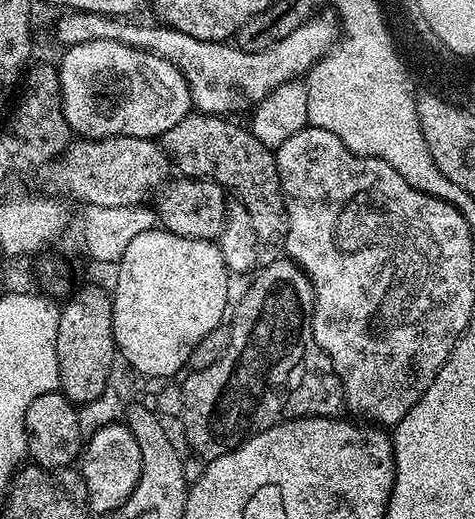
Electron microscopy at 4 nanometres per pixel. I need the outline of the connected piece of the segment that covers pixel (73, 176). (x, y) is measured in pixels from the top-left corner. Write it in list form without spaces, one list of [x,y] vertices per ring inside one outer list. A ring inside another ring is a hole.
[[[110,136],[100,140],[76,139],[67,145],[66,151],[61,156],[63,162],[63,184],[71,191],[75,200],[80,200],[80,205],[86,206],[133,206],[142,205],[147,195],[163,187],[169,179],[169,161],[163,152],[162,143],[145,138],[132,136]]]

